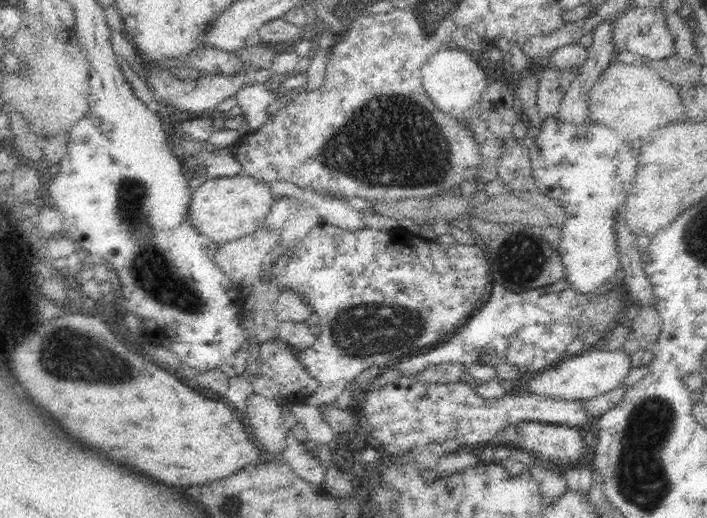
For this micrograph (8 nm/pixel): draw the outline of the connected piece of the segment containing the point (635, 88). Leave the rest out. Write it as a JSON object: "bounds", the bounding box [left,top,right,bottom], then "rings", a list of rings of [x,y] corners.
{"bounds":[587,56,685,140],"rings":[[[622,56],[612,61],[606,70],[602,71],[594,86],[588,92],[587,114],[588,118],[616,130],[622,140],[636,140],[644,138],[650,130],[668,126],[670,122],[682,122],[685,116],[685,106],[679,93],[680,77],[665,77],[657,71],[657,67],[648,65],[646,62],[637,64],[627,62]]]}

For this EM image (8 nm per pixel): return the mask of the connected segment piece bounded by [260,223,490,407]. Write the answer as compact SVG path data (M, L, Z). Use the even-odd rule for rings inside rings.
M323 224L315 226L314 230L302 240L300 246L296 246L296 252L284 262L284 266L280 266L280 258L278 262L273 264L268 269L268 274L262 272L260 274L262 278L266 280L276 280L280 293L290 290L296 290L302 300L306 304L312 306L312 312L318 314L320 318L320 328L322 328L320 335L317 337L316 342L307 349L297 351L297 359L302 363L304 368L308 369L308 372L318 382L318 388L309 396L304 403L310 406L321 406L326 402L335 402L336 397L345 389L346 384L349 384L358 374L364 372L366 368L370 366L388 367L391 363L396 362L403 357L409 357L412 355L418 355L420 352L428 351L430 348L441 345L442 342L448 340L452 335L455 335L459 328L468 320L474 312L476 312L476 306L488 286L488 258L486 258L486 252L480 249L475 244L457 244L456 246L446 246L446 244L434 244L434 240L426 240L419 236L419 234L412 234L408 231L384 231L380 229L360 229L360 230L344 230L338 228L338 226L331 226Z

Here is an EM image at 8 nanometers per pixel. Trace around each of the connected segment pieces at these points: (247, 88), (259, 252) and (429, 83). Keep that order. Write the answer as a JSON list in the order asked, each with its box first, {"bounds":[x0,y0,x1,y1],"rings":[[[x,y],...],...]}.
[{"bounds":[235,82,281,130],"rings":[[[256,82],[244,85],[235,97],[246,118],[245,130],[260,130],[267,119],[266,107],[281,96],[271,85]]]},{"bounds":[214,230,281,286],"rings":[[[256,230],[218,250],[214,262],[233,282],[250,286],[262,272],[262,262],[273,249],[281,254],[280,230]]]},{"bounds":[422,45,489,119],"rings":[[[453,45],[449,48],[441,48],[434,52],[422,66],[424,76],[424,90],[434,100],[434,104],[454,119],[471,111],[484,89],[489,85],[488,76],[484,68],[478,63],[476,56],[466,50]]]}]

